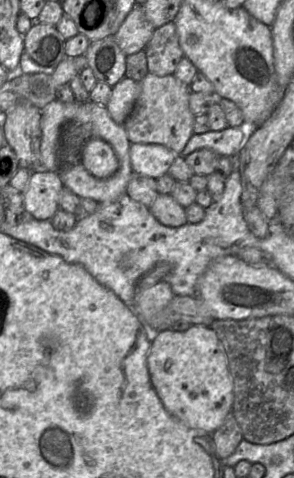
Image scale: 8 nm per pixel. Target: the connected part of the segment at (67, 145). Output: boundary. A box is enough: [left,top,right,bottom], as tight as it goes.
[57,100,132,203]

